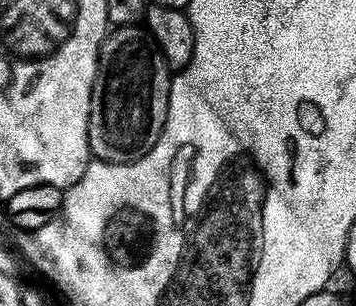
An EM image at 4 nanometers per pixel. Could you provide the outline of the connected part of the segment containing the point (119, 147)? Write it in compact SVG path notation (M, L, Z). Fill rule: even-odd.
M117 26L106 35L101 42L101 51L97 54L97 77L93 83L93 97L91 98L91 114L89 115L89 151L96 159L105 160L108 164L130 164L141 156L146 156L157 144L161 131L167 118L169 109L169 86L171 83L171 70L165 64L163 54L158 50L157 43L153 41L148 31L141 26Z

